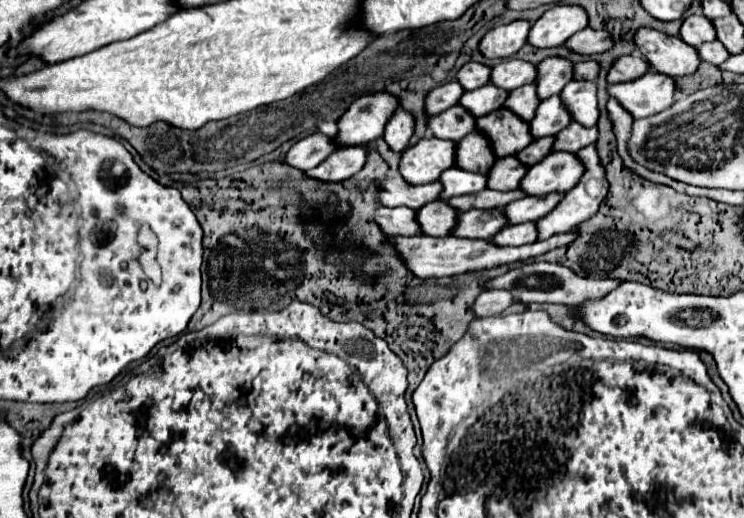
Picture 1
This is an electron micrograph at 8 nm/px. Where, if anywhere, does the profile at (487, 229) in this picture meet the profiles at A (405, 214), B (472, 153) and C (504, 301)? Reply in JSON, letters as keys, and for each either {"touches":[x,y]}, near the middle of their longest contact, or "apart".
{"A":"apart","B":"apart","C":"apart"}

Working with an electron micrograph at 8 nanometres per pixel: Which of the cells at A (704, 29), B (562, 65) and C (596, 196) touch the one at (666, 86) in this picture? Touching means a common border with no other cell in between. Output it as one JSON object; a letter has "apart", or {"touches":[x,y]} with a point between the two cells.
{"A":"apart","B":"apart","C":"apart"}

